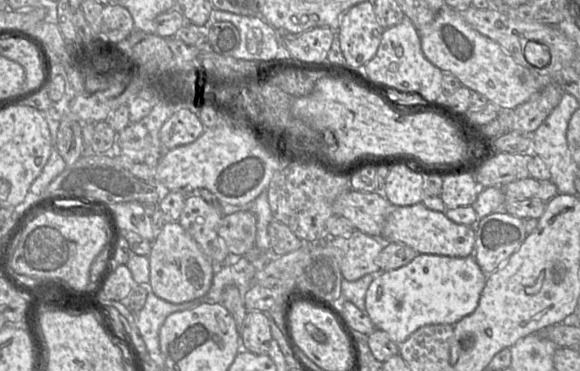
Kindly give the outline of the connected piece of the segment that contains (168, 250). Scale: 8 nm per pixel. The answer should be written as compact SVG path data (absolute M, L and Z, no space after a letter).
M178 222L167 223L156 235L148 258L150 292L159 298L173 304L181 304L201 298L210 290L217 266Z

